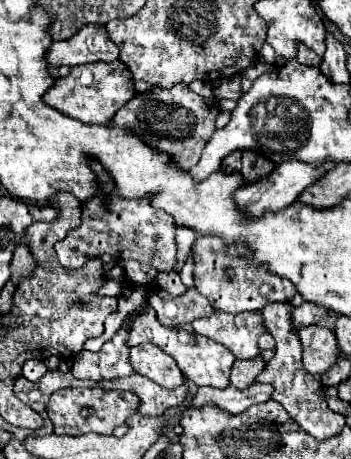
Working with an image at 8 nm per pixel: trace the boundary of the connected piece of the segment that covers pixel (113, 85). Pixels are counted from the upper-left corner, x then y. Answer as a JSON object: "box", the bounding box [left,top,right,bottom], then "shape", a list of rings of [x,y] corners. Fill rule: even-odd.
{"box":[42,60,134,124],"shape":[[[114,60],[110,64],[94,62],[72,67],[67,76],[52,84],[52,88],[42,96],[42,102],[84,124],[108,124],[116,114],[116,110],[120,110],[120,106],[124,106],[124,102],[128,102],[132,96],[134,96],[132,76],[128,74],[128,68],[120,60]]]}

